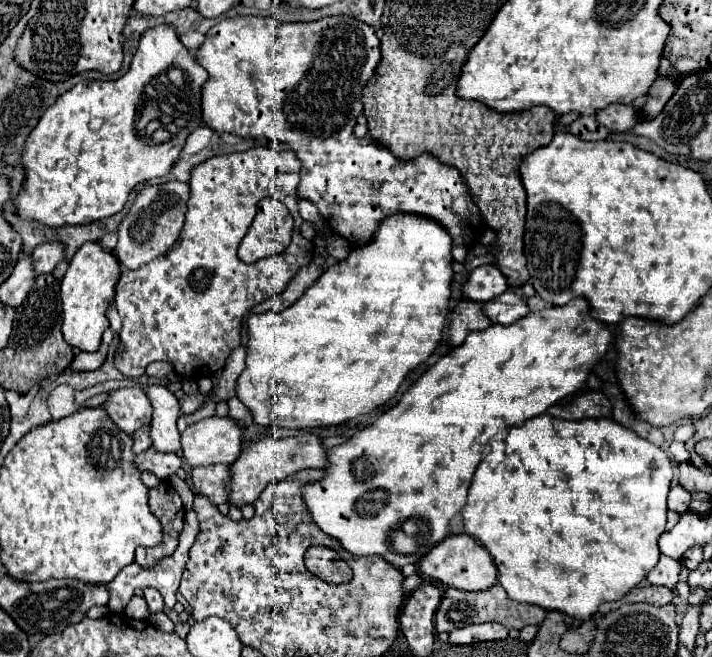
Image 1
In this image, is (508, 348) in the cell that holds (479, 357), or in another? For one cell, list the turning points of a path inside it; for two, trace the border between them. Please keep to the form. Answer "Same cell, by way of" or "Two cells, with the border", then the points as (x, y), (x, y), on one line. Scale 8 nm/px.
Same cell, by way of (495, 359)

